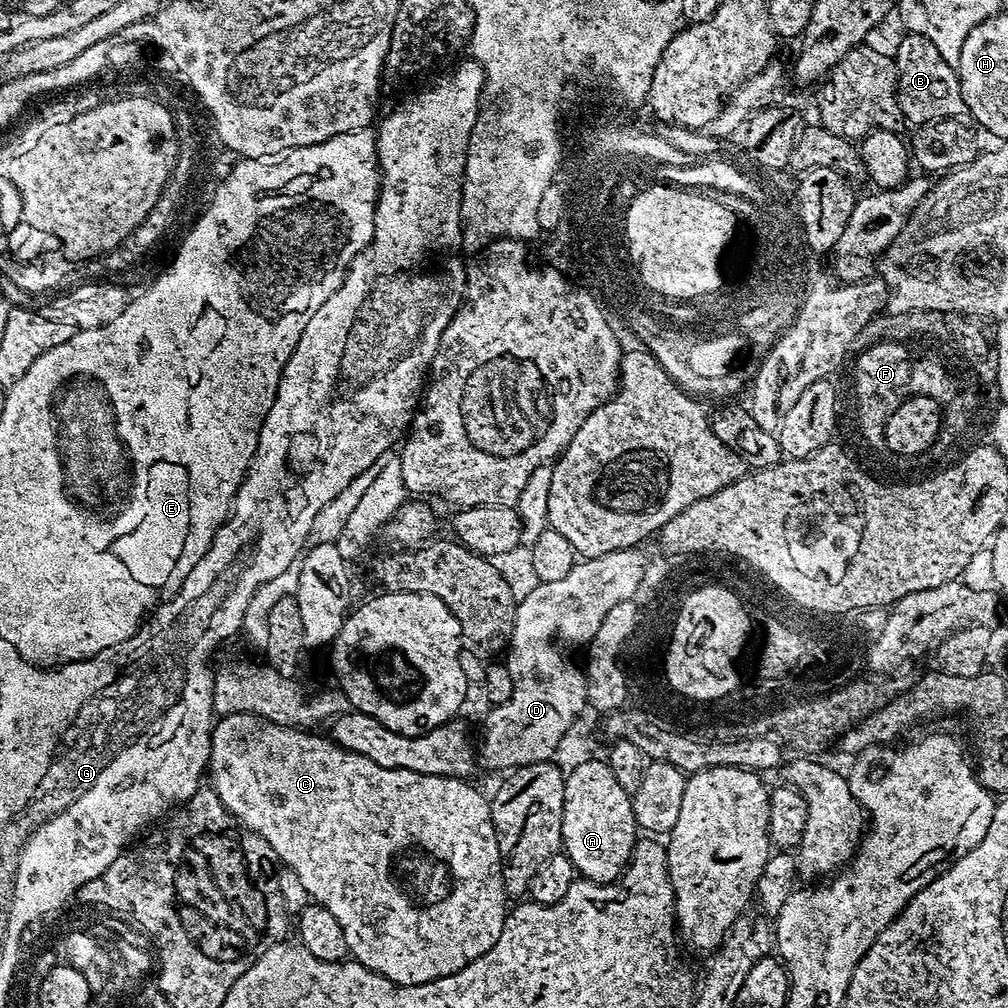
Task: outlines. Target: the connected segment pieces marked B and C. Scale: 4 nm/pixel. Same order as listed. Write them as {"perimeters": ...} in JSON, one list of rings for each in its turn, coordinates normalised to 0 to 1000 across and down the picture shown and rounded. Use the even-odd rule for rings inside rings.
{"perimeters":[[[[911,33],[898,34],[887,59],[890,65],[891,105],[902,124],[915,123],[922,117],[952,117],[957,114],[952,72],[931,54],[930,47],[923,39]]],[[[233,706],[227,710],[218,710],[213,715],[210,724],[210,736],[206,744],[206,761],[205,769],[210,769],[208,774],[209,782],[214,785],[218,793],[219,802],[230,809],[231,814],[237,820],[256,827],[260,831],[264,831],[264,835],[274,844],[274,853],[281,859],[287,860],[296,867],[297,874],[303,879],[307,890],[313,896],[323,899],[323,903],[327,903],[327,907],[331,907],[331,911],[335,911],[335,919],[339,919],[339,927],[343,927],[343,938],[345,939],[348,951],[353,955],[363,958],[368,964],[373,964],[377,968],[381,968],[387,974],[398,976],[399,978],[415,978],[422,976],[428,972],[434,972],[439,968],[450,966],[454,962],[461,960],[466,954],[470,954],[478,946],[482,946],[482,942],[486,942],[486,938],[490,938],[490,935],[494,935],[494,927],[498,927],[498,919],[500,918],[500,910],[502,908],[502,890],[500,888],[500,876],[498,875],[498,859],[496,858],[496,844],[494,843],[494,835],[492,834],[492,824],[488,818],[488,800],[483,789],[479,790],[470,779],[464,778],[463,773],[455,770],[428,770],[427,768],[419,768],[411,764],[399,764],[398,762],[380,762],[375,760],[375,756],[367,756],[367,752],[363,752],[359,748],[351,748],[347,744],[343,744],[332,734],[322,730],[313,730],[313,725],[299,724],[296,722],[281,722],[268,714],[263,714],[261,710],[250,710],[247,706]]]]}

